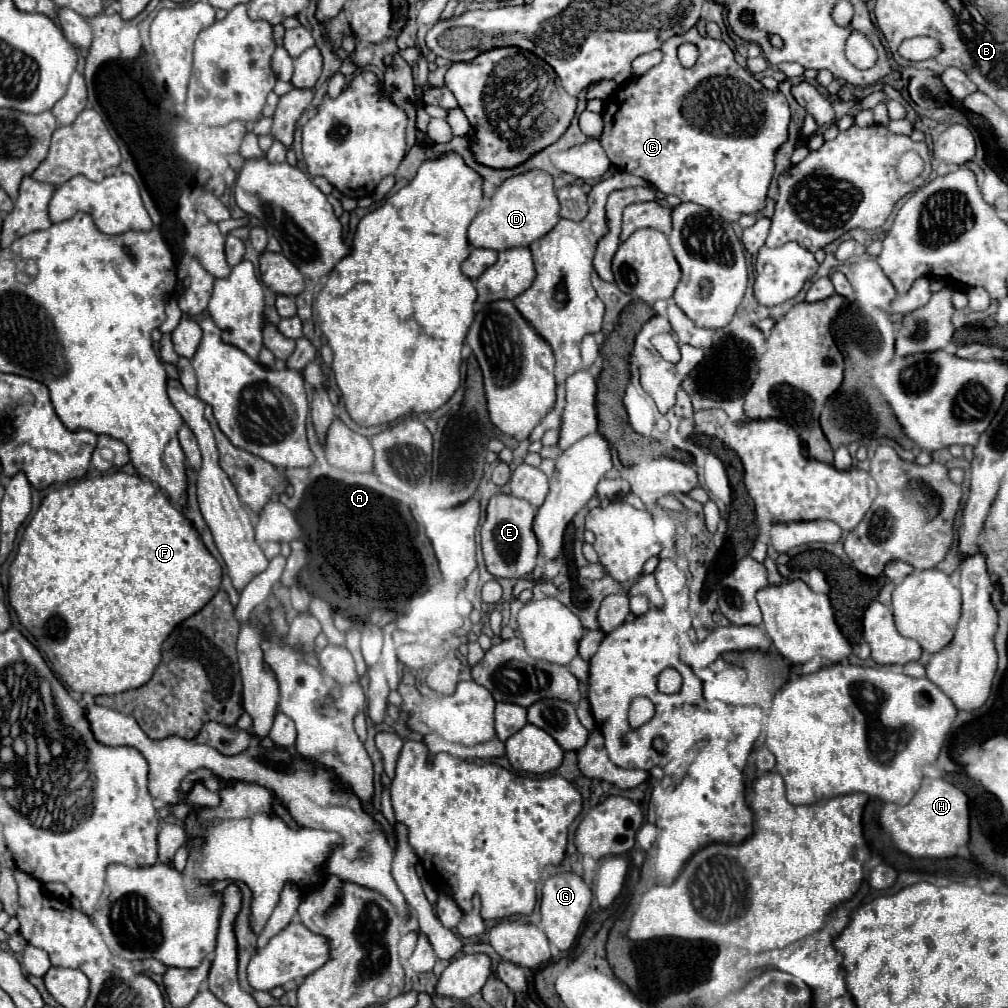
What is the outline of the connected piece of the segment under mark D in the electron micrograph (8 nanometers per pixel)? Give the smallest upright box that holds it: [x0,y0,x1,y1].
[468,170,560,250]

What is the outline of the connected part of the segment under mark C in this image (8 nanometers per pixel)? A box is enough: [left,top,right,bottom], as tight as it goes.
[600,28,790,222]

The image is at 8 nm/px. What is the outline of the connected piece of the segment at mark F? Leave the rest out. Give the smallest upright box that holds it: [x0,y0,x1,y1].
[7,470,222,696]

